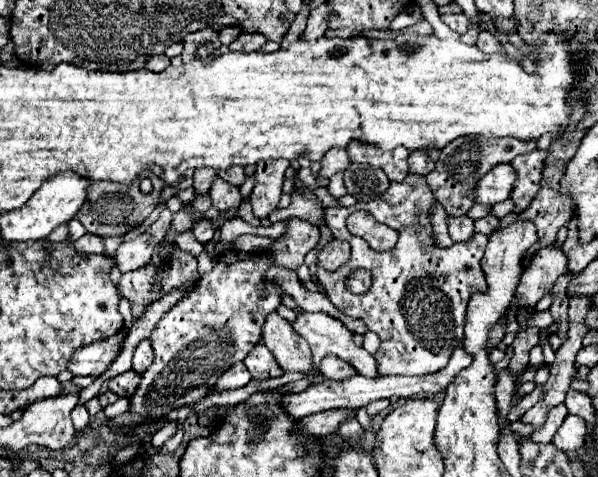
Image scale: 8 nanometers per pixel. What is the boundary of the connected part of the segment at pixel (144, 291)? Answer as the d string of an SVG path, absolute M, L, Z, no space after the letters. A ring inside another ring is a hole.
M154 252L152 262L144 270L128 272L118 282L118 292L120 296L130 300L134 318L142 316L146 312L146 306L154 302L152 296L148 296L148 284L152 284L152 276L156 276L156 252Z

